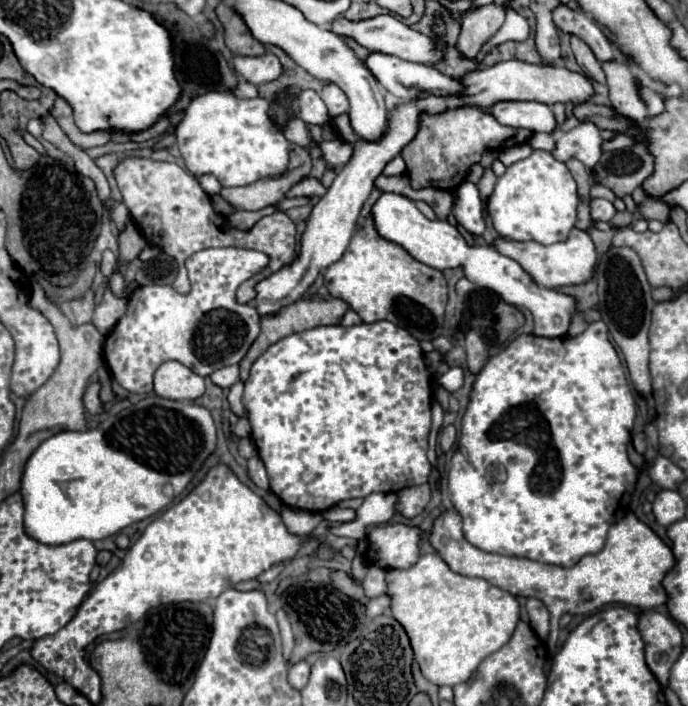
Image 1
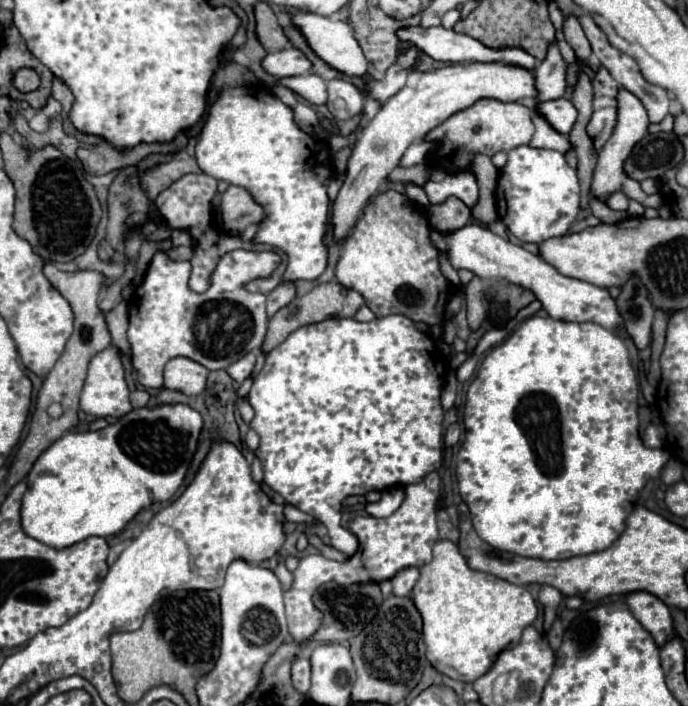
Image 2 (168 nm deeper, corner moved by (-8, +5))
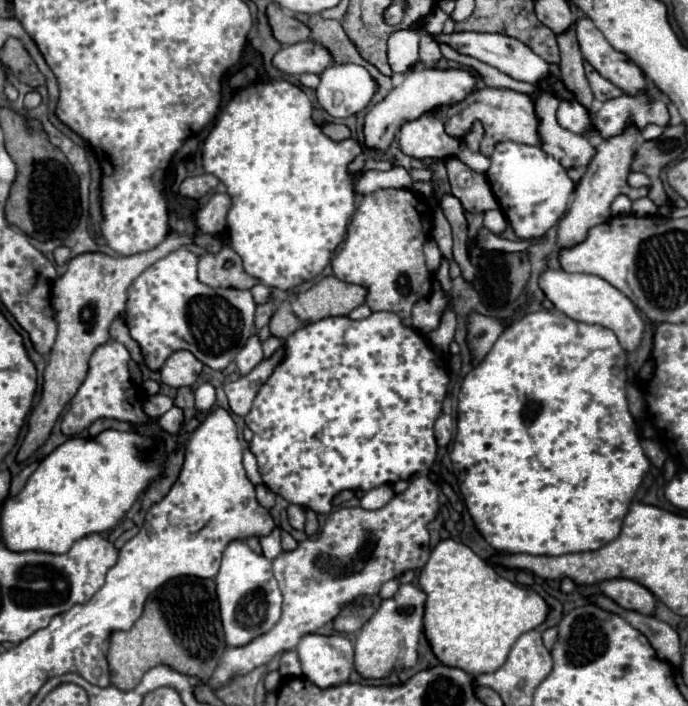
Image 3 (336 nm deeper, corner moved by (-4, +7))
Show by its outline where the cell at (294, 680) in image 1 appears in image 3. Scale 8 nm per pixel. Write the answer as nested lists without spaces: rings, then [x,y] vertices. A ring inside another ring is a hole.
[[[294,650],[286,652],[280,660],[280,674],[284,680],[290,680],[290,678],[300,678],[302,676],[302,668],[300,668],[300,660],[298,660],[298,654]]]

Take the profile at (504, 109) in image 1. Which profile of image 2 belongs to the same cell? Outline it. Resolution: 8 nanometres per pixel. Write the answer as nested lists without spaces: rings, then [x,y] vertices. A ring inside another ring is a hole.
[[[560,98],[558,102],[546,102],[546,106],[542,106],[542,114],[550,118],[550,124],[554,126],[554,130],[568,134],[576,122],[578,110],[568,98]]]

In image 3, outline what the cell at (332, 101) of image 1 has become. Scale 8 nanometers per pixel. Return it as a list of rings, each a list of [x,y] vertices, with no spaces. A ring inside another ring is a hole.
[[[356,64],[330,66],[320,74],[316,96],[320,106],[334,118],[348,118],[368,106],[376,82],[366,68]]]

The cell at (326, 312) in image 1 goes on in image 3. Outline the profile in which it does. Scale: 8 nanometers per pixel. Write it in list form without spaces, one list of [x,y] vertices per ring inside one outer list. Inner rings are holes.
[[[326,276],[318,284],[314,284],[310,290],[292,294],[290,298],[286,298],[278,306],[278,310],[274,312],[274,316],[270,320],[270,334],[284,340],[292,332],[296,332],[298,328],[306,326],[308,322],[316,322],[316,320],[322,320],[322,318],[328,318],[328,316],[346,316],[354,308],[364,304],[364,300],[366,300],[366,290],[362,286],[342,282],[336,276]]]

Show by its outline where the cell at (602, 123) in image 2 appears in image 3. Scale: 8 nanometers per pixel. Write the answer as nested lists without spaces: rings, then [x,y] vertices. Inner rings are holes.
[[[622,94],[618,98],[606,100],[602,108],[594,114],[594,126],[596,132],[602,138],[616,136],[624,130],[626,124],[634,122],[638,128],[644,128],[646,124],[658,124],[658,126],[668,126],[670,114],[664,102],[652,100],[644,94],[638,96],[628,96]]]

